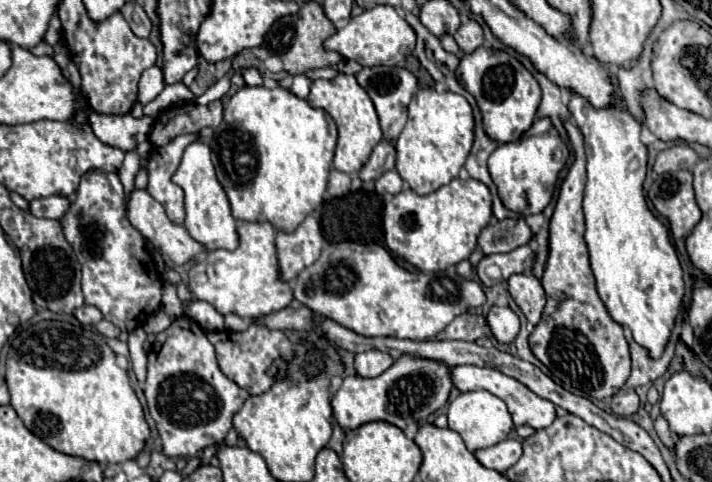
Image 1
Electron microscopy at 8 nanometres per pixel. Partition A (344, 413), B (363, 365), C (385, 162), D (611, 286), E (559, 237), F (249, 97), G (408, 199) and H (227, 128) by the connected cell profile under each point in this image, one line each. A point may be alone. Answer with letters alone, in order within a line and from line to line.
A
B
C
D
E
F H
G

